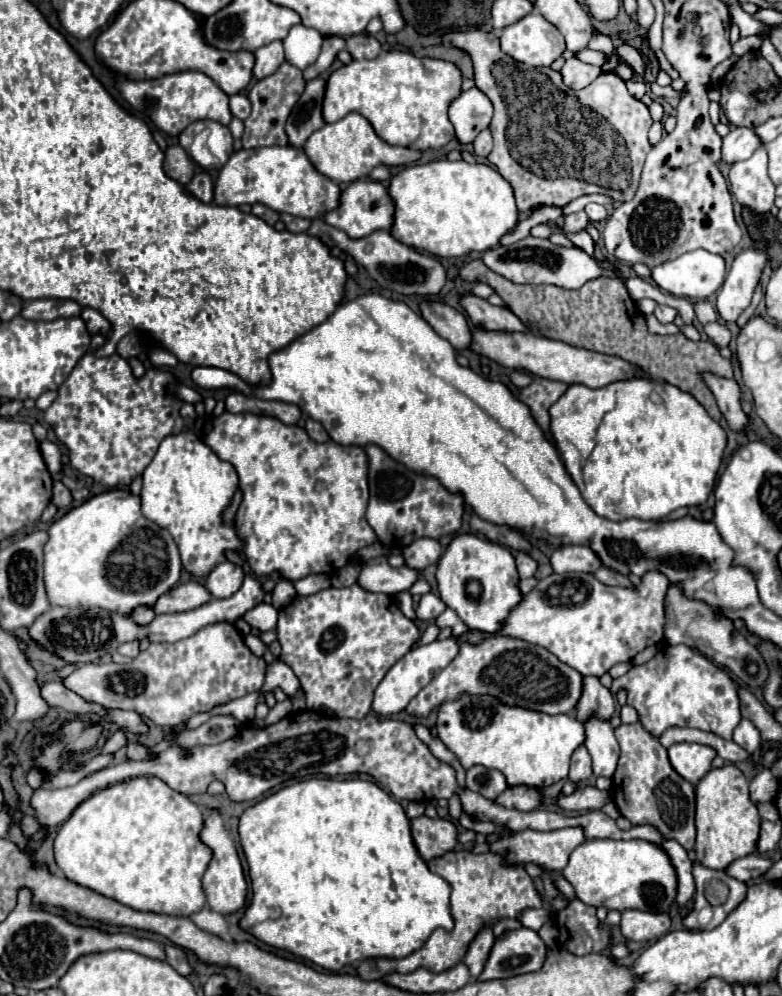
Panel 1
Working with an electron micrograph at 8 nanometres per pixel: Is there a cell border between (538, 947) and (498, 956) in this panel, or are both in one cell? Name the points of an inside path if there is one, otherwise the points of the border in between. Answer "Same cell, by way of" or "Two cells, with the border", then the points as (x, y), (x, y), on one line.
Same cell, by way of (517, 940), (500, 951)

